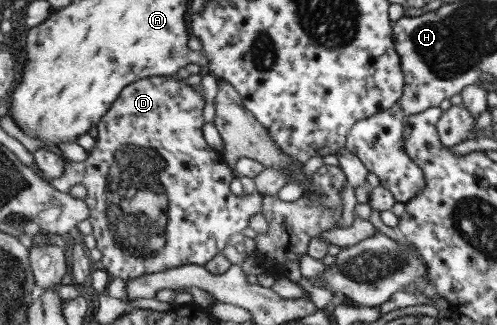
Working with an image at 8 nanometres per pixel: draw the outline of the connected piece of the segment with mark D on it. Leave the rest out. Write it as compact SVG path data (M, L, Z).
M156 76L144 78L143 80L134 81L124 89L122 95L114 104L111 105L107 115L97 125L97 137L95 145L89 151L88 158L82 162L70 162L66 164L66 170L60 177L49 179L48 182L54 189L67 193L71 186L76 183L82 184L87 188L87 197L84 200L90 207L89 221L92 227L92 234L96 239L96 247L102 253L102 259L98 266L102 267L110 276L120 277L124 281L146 276L158 272L166 272L169 269L180 267L188 264L206 266L210 260L213 260L220 252L226 249L228 241L232 235L244 231L251 224L251 219L258 213L263 213L264 199L258 192L251 195L238 196L230 191L230 183L234 179L234 171L230 163L222 152L212 149L202 133L204 127L204 107L206 101L203 92L200 89L194 89L192 85L180 81L176 76Z

